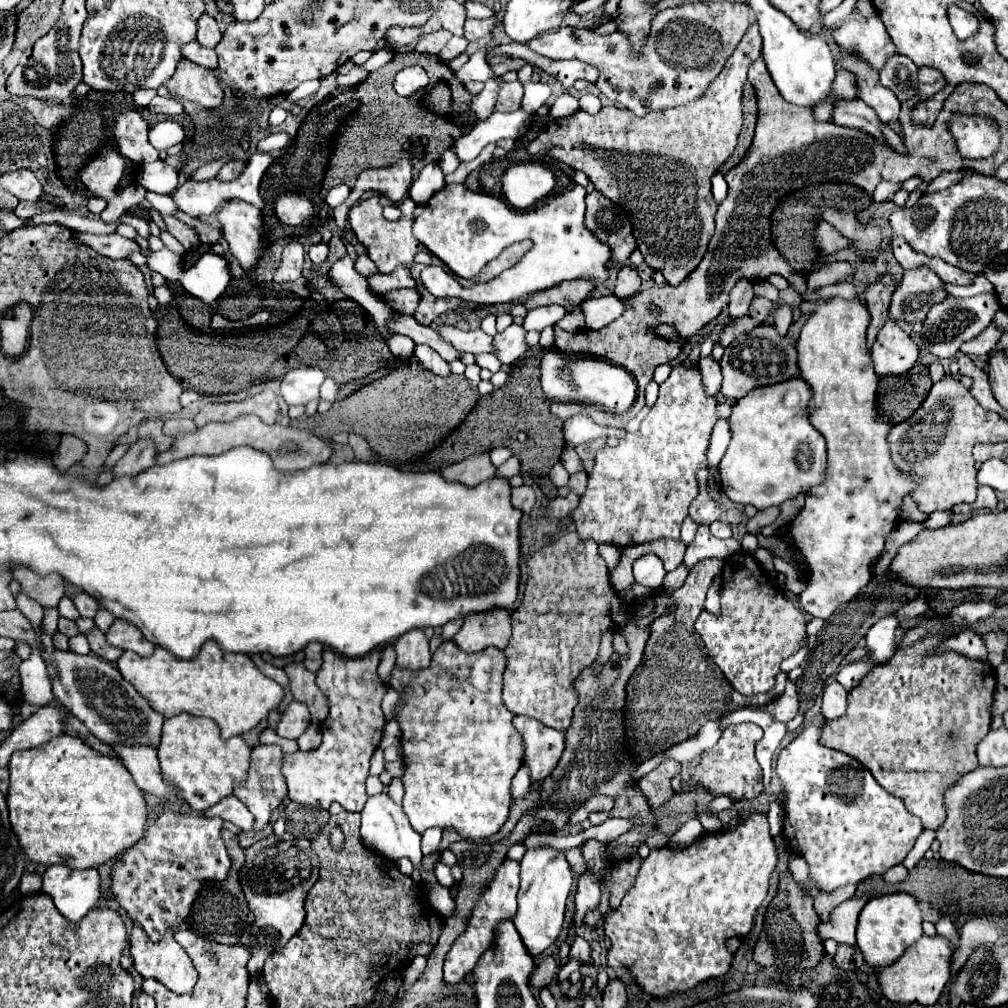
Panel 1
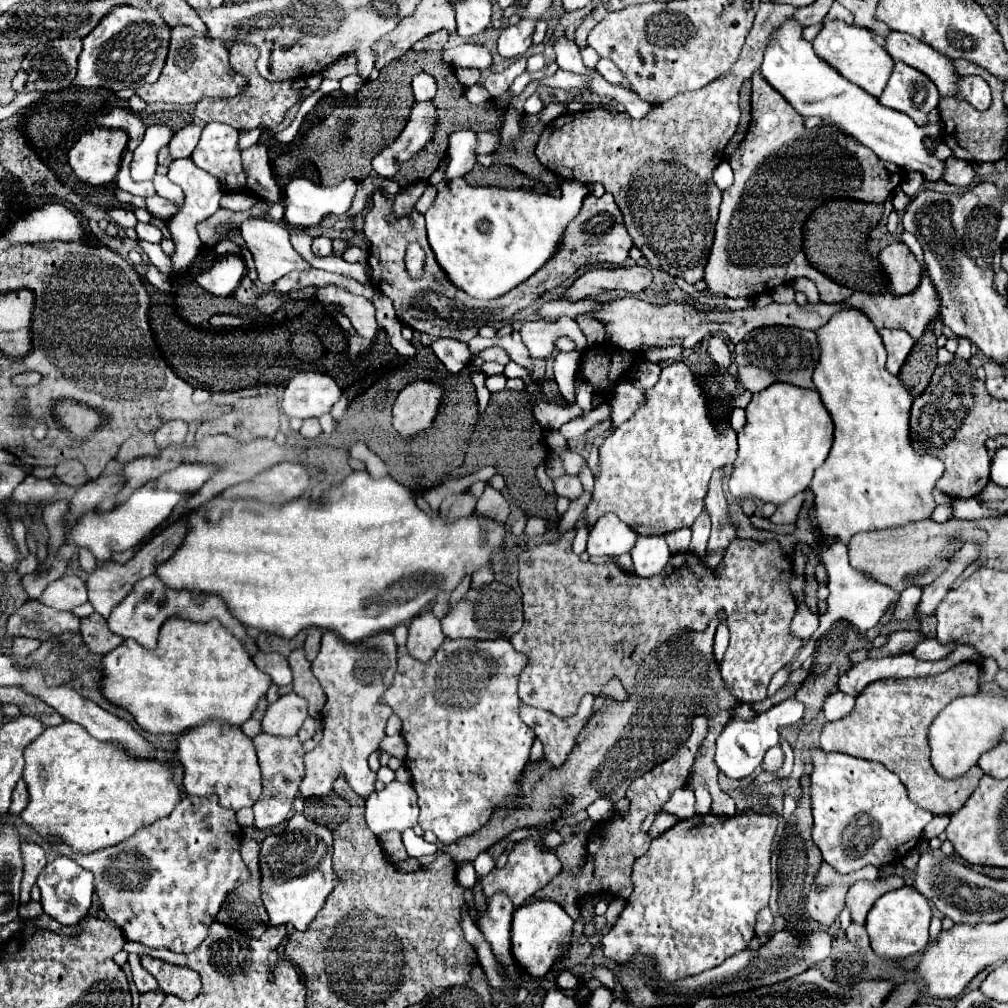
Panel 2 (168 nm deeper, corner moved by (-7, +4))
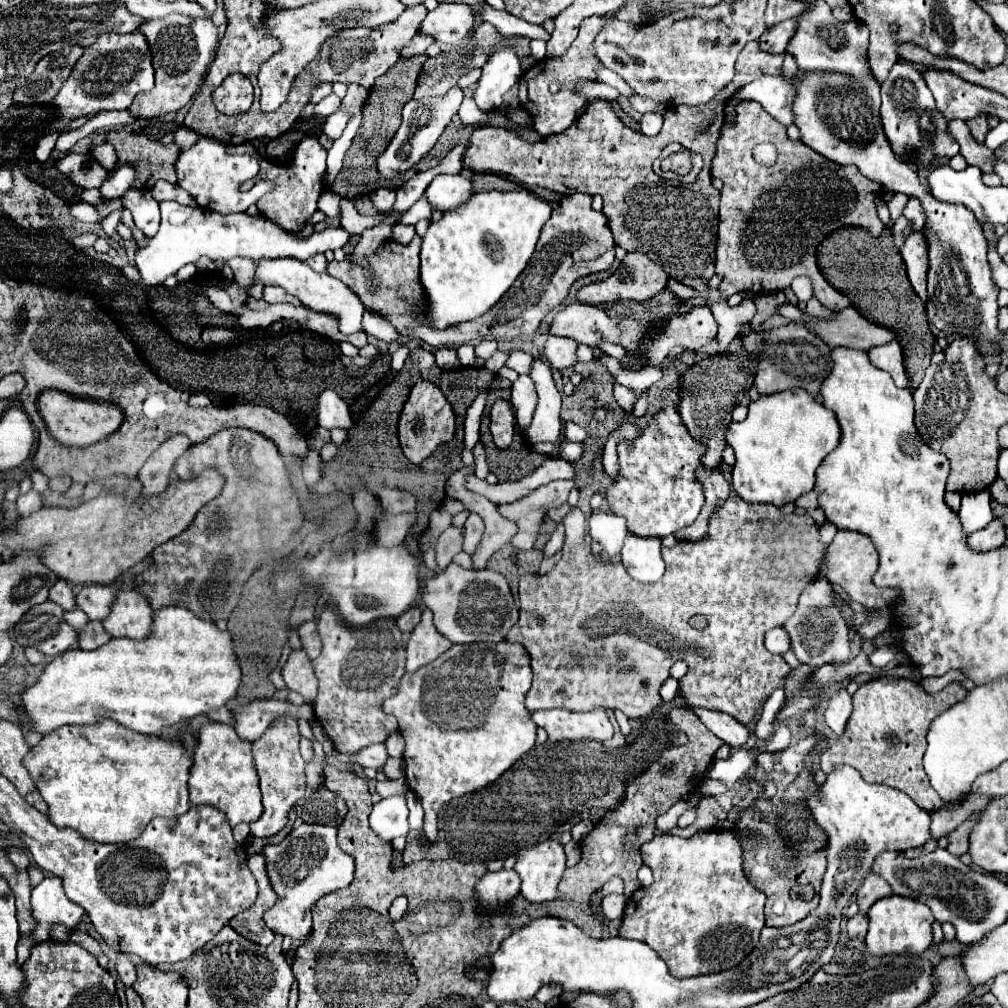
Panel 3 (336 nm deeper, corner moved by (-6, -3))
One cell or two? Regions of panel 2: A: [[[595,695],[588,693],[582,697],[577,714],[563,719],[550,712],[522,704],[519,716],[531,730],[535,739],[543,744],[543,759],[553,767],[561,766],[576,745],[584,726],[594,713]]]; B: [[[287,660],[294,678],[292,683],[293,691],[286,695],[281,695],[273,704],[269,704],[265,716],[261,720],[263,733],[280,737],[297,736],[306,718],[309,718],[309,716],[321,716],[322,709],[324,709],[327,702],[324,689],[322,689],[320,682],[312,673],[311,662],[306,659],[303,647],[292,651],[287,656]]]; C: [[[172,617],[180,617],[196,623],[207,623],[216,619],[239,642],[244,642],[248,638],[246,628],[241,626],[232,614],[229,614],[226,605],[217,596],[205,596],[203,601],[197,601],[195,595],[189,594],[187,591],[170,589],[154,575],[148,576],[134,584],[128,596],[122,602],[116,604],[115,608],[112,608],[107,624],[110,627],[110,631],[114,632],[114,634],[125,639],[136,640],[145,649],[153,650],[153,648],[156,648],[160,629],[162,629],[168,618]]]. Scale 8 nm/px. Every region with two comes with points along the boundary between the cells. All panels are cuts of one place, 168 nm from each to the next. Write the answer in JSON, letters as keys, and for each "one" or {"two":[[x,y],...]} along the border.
{"A":"one","B":{"two":[[293,692],[305,699],[309,715]]},"C":"one"}

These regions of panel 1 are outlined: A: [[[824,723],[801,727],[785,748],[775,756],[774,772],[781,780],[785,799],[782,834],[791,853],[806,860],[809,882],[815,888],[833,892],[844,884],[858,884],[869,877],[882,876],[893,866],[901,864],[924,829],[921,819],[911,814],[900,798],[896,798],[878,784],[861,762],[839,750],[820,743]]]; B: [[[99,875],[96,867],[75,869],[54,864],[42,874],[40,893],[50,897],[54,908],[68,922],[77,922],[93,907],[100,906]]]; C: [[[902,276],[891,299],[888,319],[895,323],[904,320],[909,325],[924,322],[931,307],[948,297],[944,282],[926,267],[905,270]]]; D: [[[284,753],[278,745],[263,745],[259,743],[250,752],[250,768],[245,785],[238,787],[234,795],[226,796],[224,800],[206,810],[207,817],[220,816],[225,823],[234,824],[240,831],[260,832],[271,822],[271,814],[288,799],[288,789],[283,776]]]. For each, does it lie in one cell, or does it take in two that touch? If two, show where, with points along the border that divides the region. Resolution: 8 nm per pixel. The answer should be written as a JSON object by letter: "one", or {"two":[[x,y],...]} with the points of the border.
{"A":"one","B":"one","C":"one","D":{"two":[[234,794],[252,815],[254,829]]}}

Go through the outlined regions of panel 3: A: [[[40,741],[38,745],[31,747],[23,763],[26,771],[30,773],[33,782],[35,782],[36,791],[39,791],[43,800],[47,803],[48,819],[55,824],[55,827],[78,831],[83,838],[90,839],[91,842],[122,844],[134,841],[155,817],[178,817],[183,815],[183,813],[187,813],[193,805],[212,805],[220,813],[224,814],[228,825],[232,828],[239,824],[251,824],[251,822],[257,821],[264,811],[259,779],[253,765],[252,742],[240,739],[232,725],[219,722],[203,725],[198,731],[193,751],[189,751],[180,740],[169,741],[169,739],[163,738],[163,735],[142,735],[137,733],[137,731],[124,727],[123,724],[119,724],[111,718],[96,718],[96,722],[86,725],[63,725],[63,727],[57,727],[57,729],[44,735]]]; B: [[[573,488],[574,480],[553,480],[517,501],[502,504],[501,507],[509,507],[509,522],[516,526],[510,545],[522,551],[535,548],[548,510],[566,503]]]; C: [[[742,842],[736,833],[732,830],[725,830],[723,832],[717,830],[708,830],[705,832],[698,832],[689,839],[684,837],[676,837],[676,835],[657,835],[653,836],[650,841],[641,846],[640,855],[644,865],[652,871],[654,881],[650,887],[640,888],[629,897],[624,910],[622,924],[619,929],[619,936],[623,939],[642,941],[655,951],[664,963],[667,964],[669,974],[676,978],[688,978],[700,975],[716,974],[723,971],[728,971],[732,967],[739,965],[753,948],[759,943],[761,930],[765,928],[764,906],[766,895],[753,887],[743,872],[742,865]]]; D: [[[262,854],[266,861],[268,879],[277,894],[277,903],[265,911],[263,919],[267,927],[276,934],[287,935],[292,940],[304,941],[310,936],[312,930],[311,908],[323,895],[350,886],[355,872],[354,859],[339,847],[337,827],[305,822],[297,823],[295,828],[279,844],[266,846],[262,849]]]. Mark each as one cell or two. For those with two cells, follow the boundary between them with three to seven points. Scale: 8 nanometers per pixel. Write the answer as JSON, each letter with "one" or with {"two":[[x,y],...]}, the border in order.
{"A":{"two":[[191,751],[193,759],[189,769],[187,790],[189,801],[192,805]]},"B":"one","C":"one","D":"one"}

